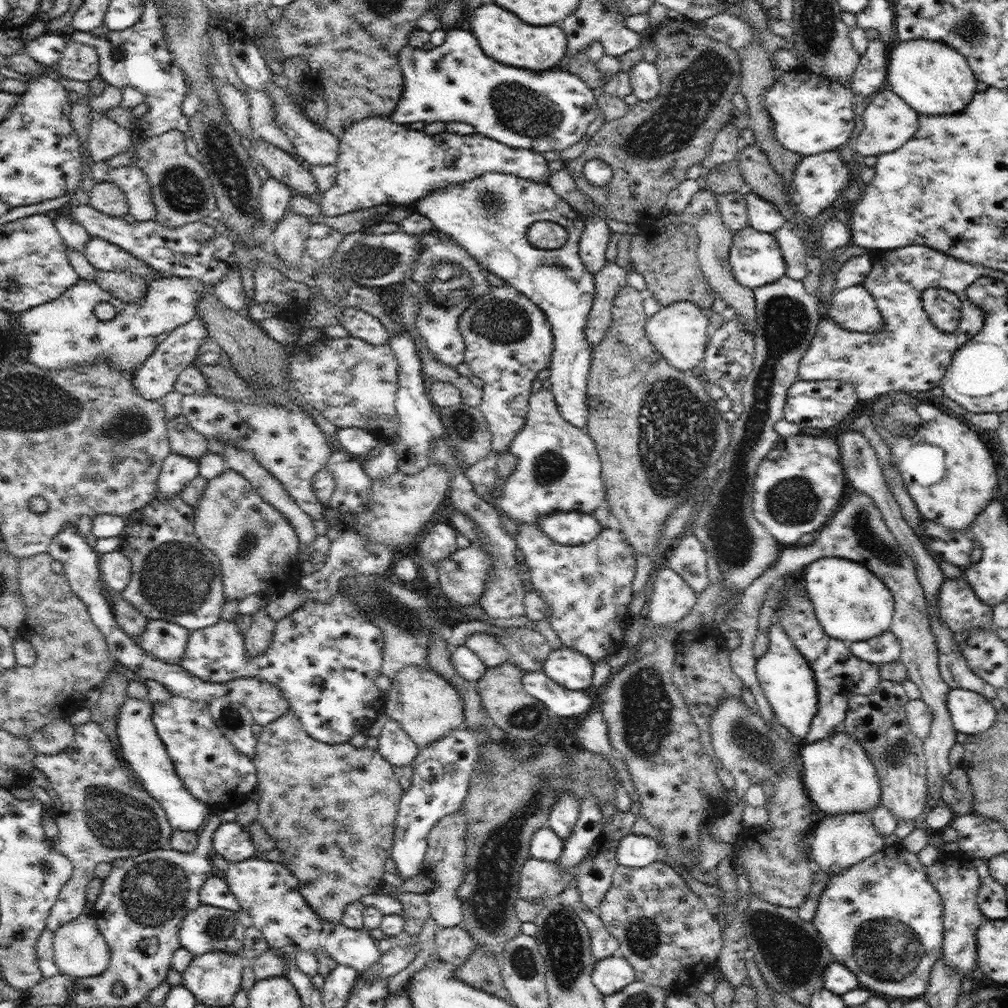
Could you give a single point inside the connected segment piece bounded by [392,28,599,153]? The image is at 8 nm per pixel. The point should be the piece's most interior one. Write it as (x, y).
(550, 110)

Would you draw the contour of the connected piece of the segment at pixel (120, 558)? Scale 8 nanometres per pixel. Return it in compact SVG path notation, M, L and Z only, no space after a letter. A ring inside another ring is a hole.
M116 550L100 555L98 563L106 591L121 593L131 579L130 559L121 550Z

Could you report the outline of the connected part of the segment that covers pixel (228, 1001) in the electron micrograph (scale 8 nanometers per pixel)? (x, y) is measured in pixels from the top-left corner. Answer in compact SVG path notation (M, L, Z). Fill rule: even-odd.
M210 951L195 955L182 973L182 986L190 990L199 1003L227 1007L232 1005L236 992L241 989L242 968L242 956L239 953Z

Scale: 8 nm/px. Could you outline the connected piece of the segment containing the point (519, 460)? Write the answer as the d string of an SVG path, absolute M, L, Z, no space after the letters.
M550 389L531 393L528 412L522 430L512 440L508 450L515 456L515 468L505 477L503 493L495 505L518 523L538 525L540 515L564 511L593 514L605 500L604 481L601 477L601 462L596 445L586 429L576 428L560 416L558 406Z

